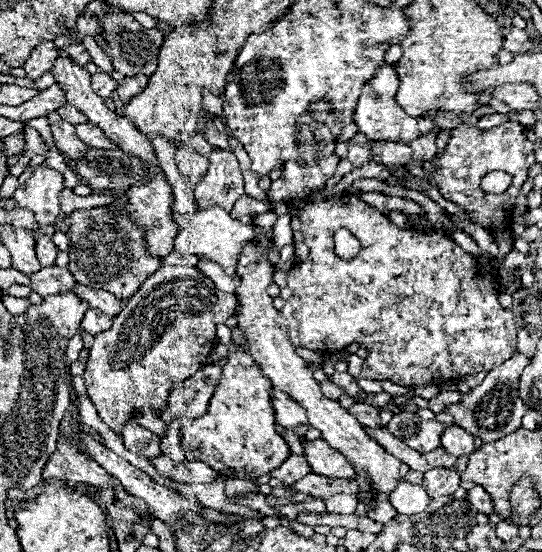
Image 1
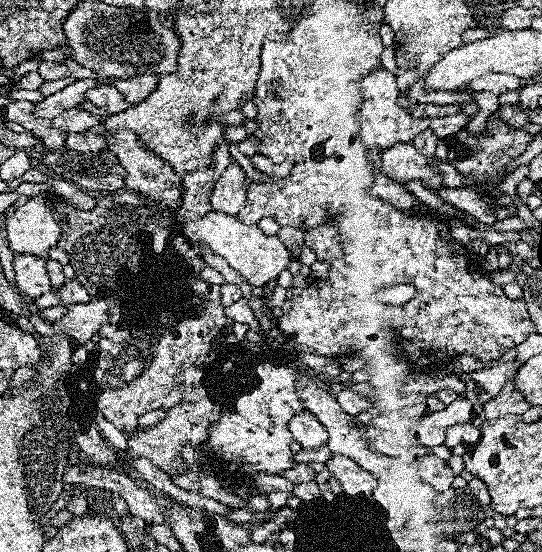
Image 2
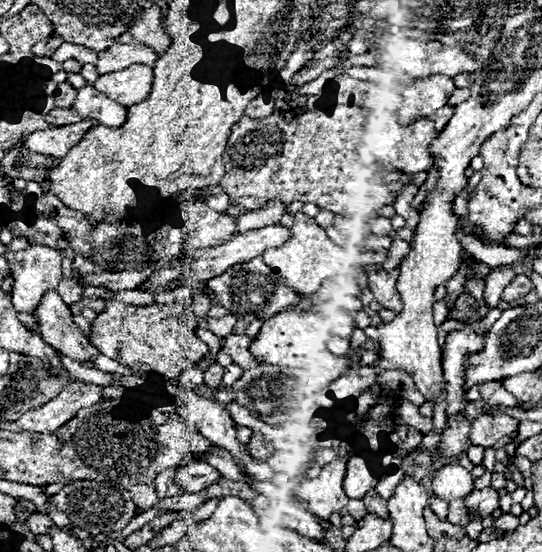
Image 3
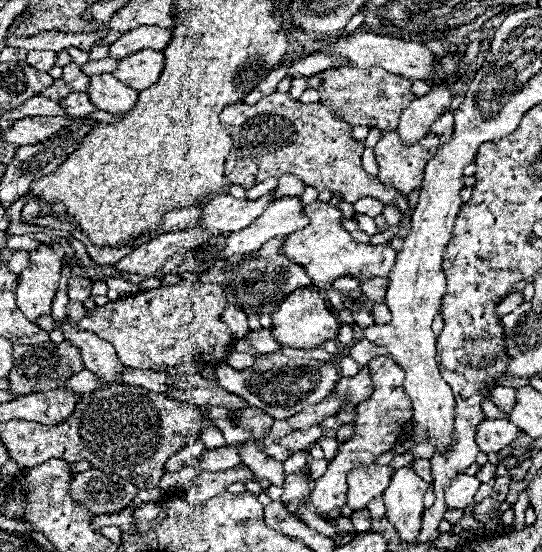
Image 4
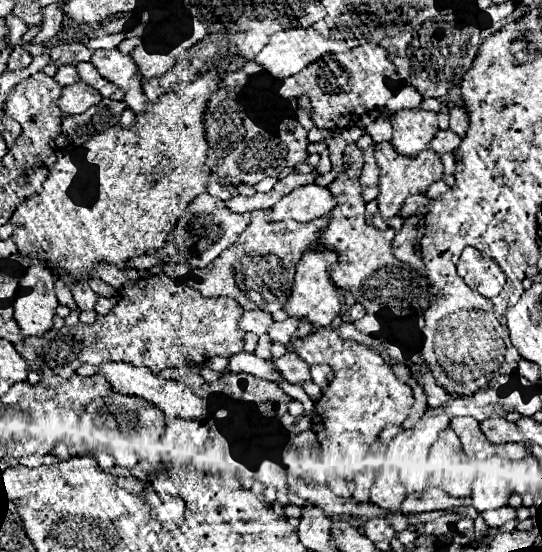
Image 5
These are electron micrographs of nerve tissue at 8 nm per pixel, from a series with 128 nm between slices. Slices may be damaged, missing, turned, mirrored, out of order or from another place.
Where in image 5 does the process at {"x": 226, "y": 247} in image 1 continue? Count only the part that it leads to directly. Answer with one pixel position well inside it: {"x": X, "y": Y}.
{"x": 383, "y": 285}

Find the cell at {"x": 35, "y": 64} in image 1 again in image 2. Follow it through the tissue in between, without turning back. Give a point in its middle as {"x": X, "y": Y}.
{"x": 31, "y": 81}

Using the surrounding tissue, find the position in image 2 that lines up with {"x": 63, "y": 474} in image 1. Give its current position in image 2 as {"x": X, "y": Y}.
{"x": 79, "y": 480}

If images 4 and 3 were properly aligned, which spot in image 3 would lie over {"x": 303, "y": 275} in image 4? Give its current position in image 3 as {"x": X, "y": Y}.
{"x": 302, "y": 284}

